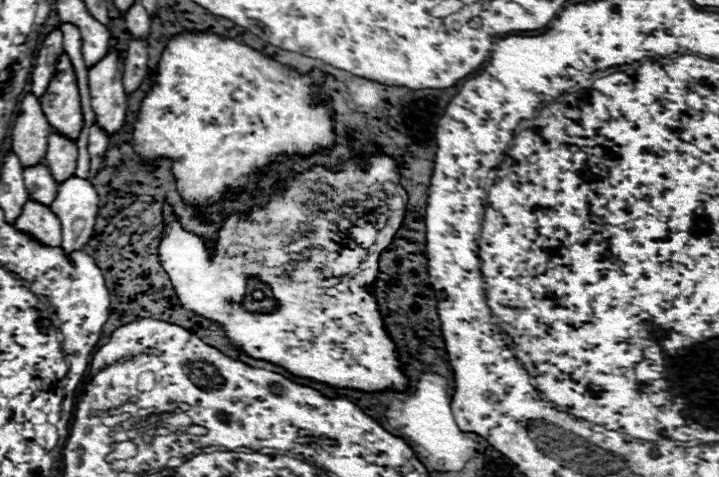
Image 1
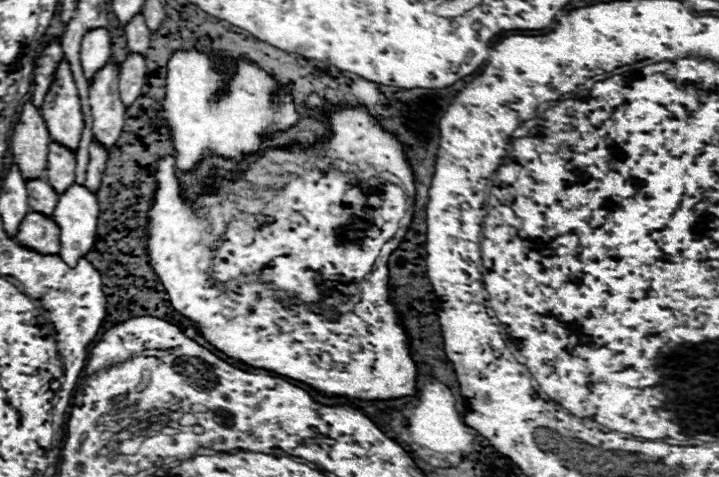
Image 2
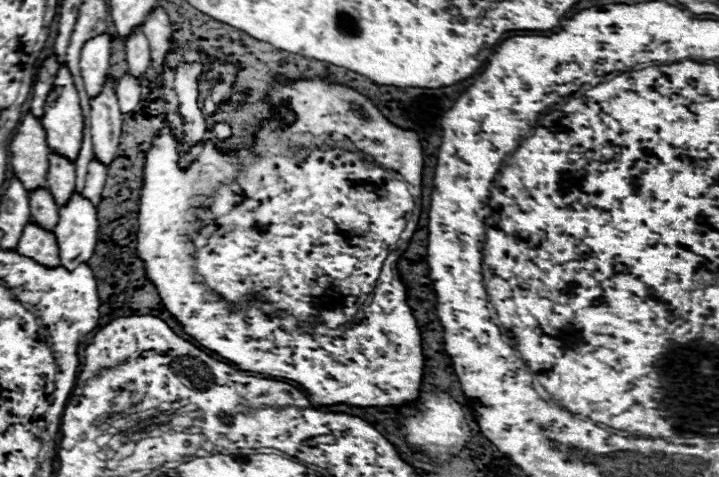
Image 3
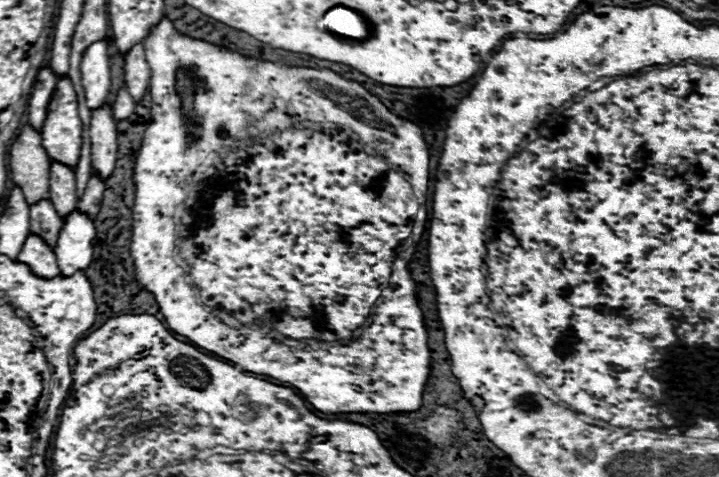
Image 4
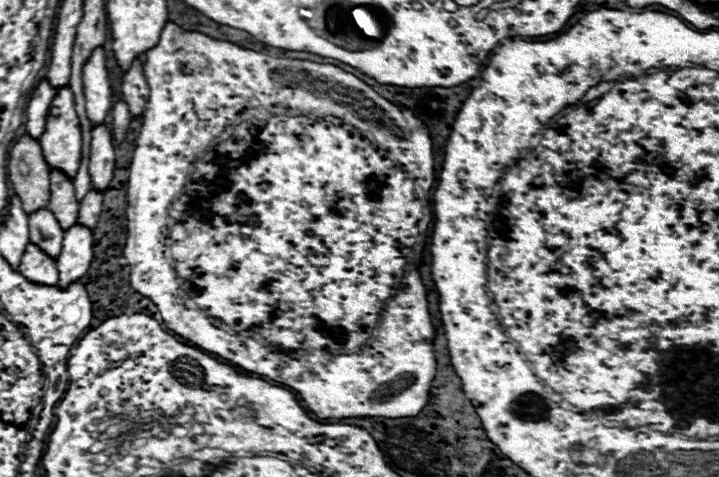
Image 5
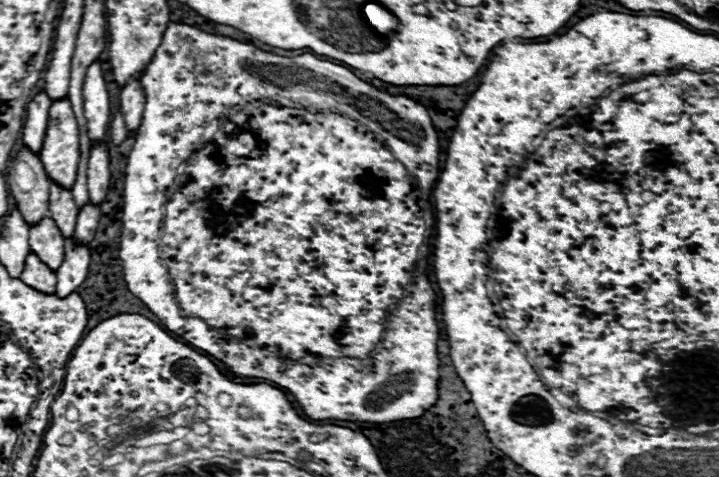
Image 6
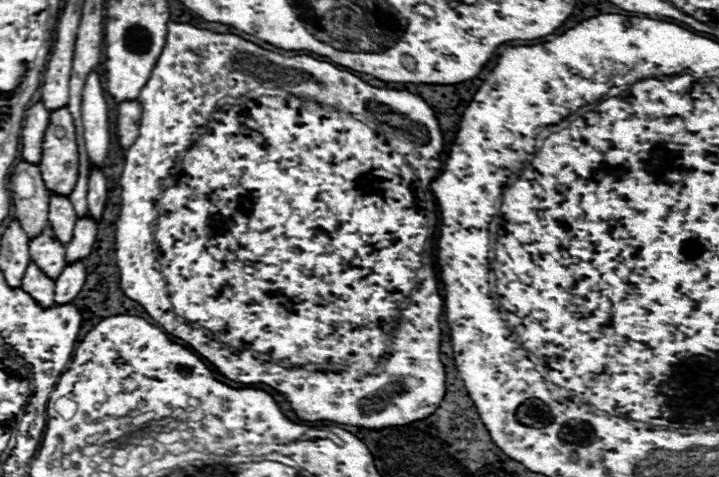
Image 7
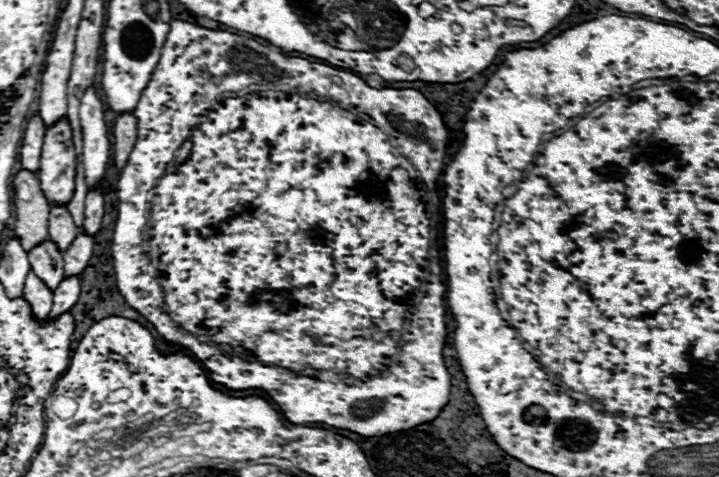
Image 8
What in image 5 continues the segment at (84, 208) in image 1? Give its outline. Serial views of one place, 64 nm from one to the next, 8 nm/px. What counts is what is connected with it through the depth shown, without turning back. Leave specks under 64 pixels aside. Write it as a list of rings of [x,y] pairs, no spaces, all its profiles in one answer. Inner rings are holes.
[[[76,222],[68,230],[64,230],[62,250],[58,254],[58,274],[60,286],[68,286],[68,282],[80,280],[92,262],[92,230]]]

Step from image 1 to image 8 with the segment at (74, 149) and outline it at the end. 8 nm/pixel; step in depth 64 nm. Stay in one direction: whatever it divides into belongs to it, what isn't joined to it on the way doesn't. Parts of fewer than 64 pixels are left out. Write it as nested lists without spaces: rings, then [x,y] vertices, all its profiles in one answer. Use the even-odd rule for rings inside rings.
[[[52,204],[50,206],[50,218],[48,218],[48,230],[50,230],[50,240],[60,246],[60,252],[64,252],[76,238],[78,230],[72,220],[72,214],[68,212],[66,204]]]

